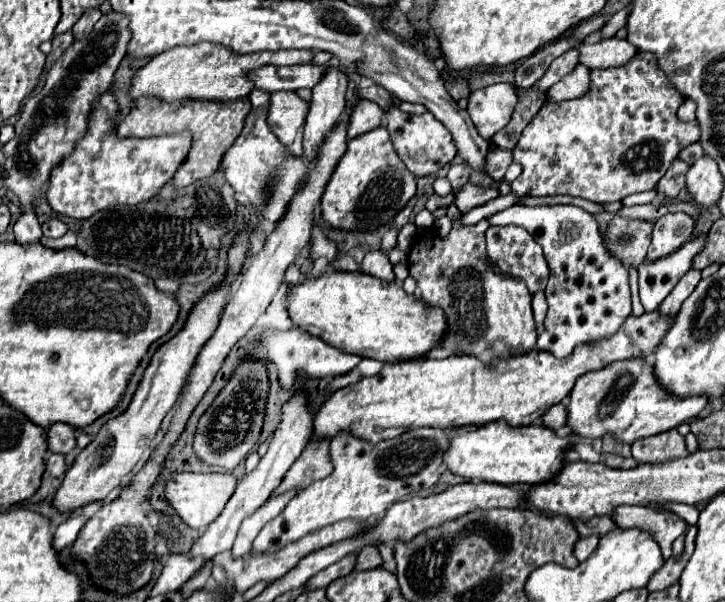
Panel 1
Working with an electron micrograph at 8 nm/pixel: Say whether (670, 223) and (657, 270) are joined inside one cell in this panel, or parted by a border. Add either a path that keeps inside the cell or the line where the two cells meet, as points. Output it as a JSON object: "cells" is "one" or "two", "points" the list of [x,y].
{"cells":"two","points":[[647,260],[655,261],[659,260],[659,258],[670,256],[690,239]]}

